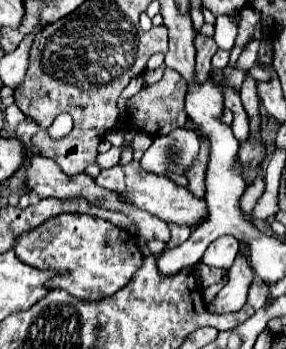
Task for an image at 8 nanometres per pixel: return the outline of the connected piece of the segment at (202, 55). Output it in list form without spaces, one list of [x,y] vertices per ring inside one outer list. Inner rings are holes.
[[[197,33],[194,45],[196,49],[195,81],[203,83],[205,77],[209,75],[209,71],[211,71],[211,57],[215,55],[215,51],[219,47],[212,37],[204,36],[201,33]]]

